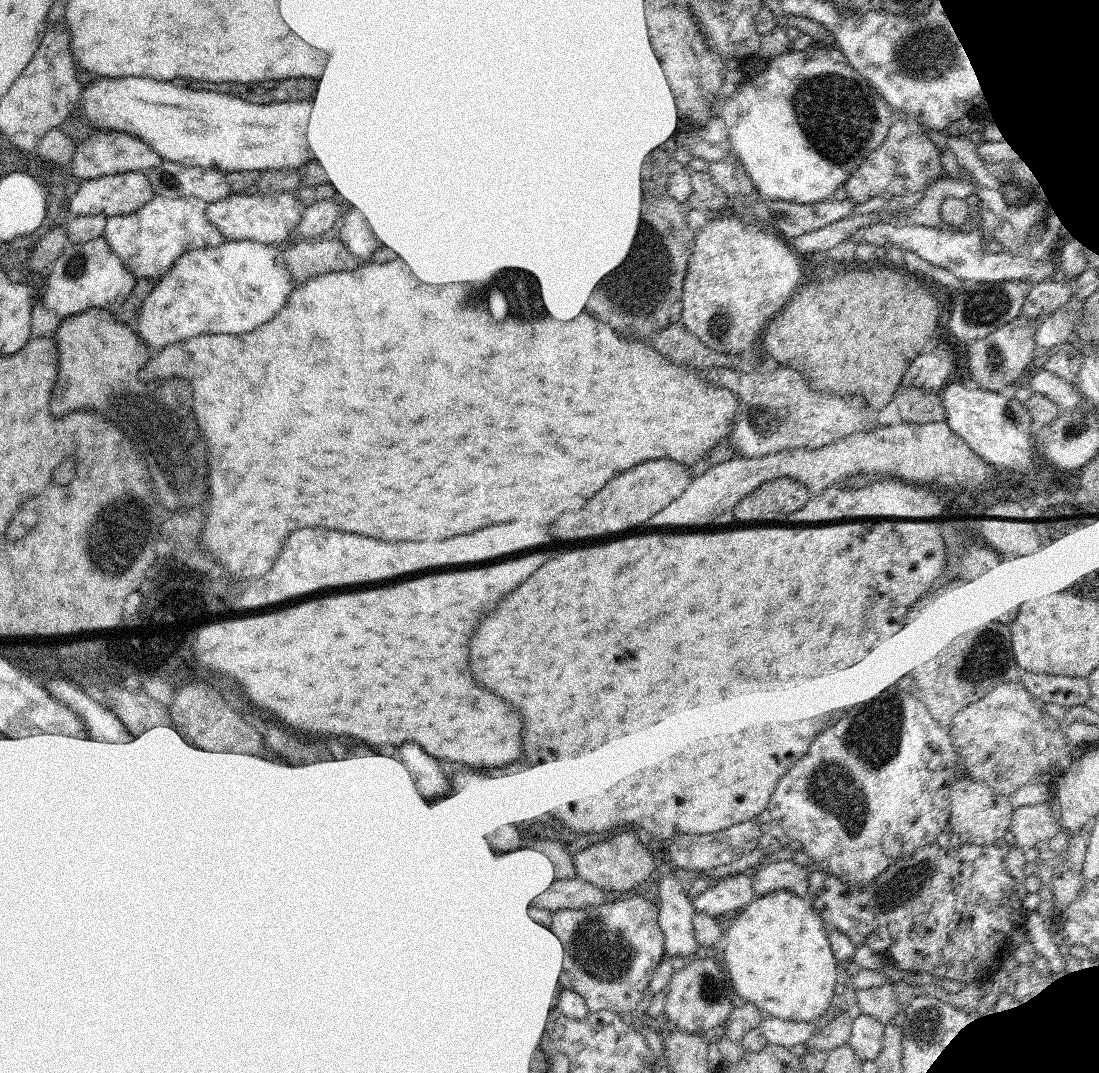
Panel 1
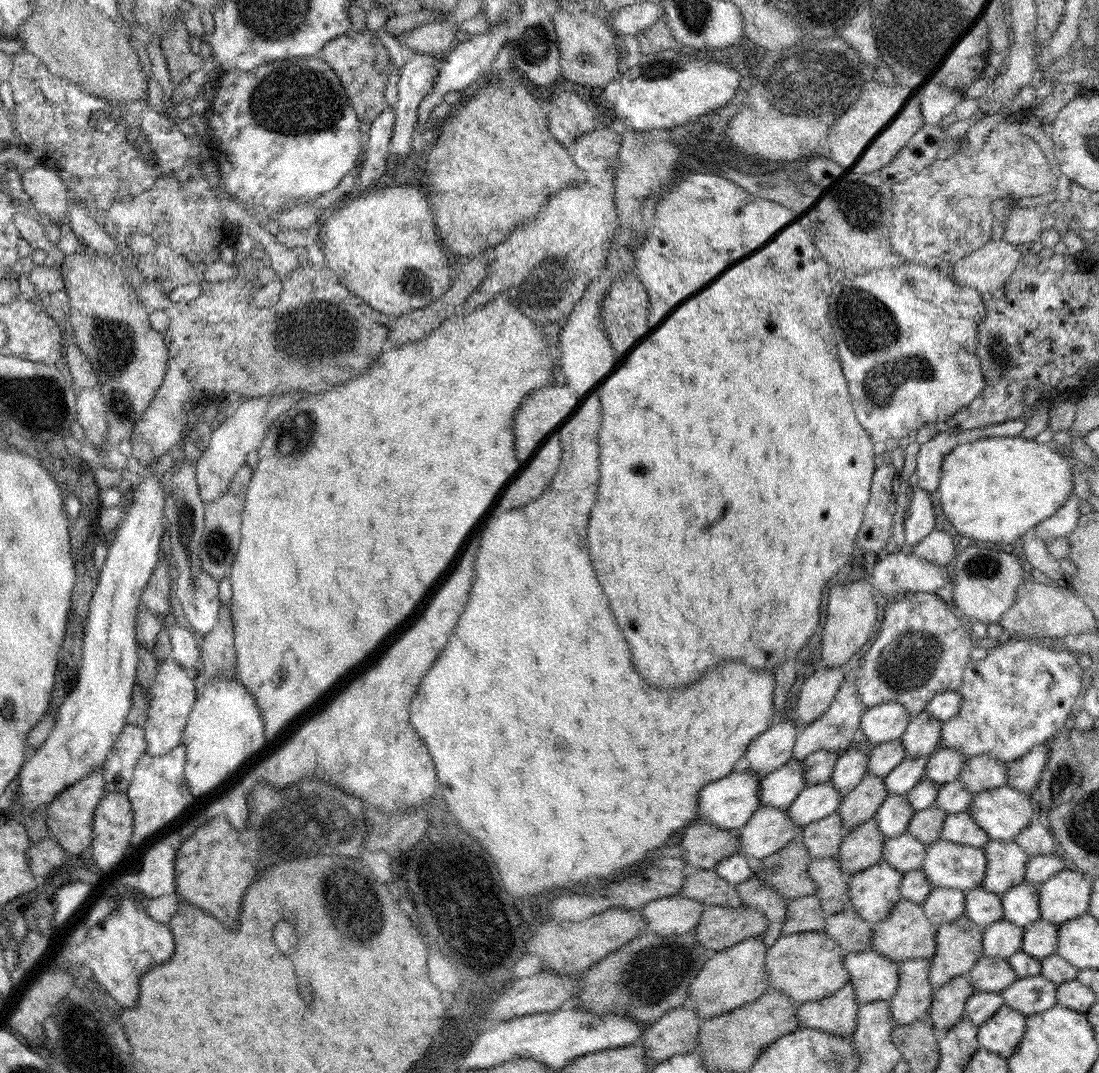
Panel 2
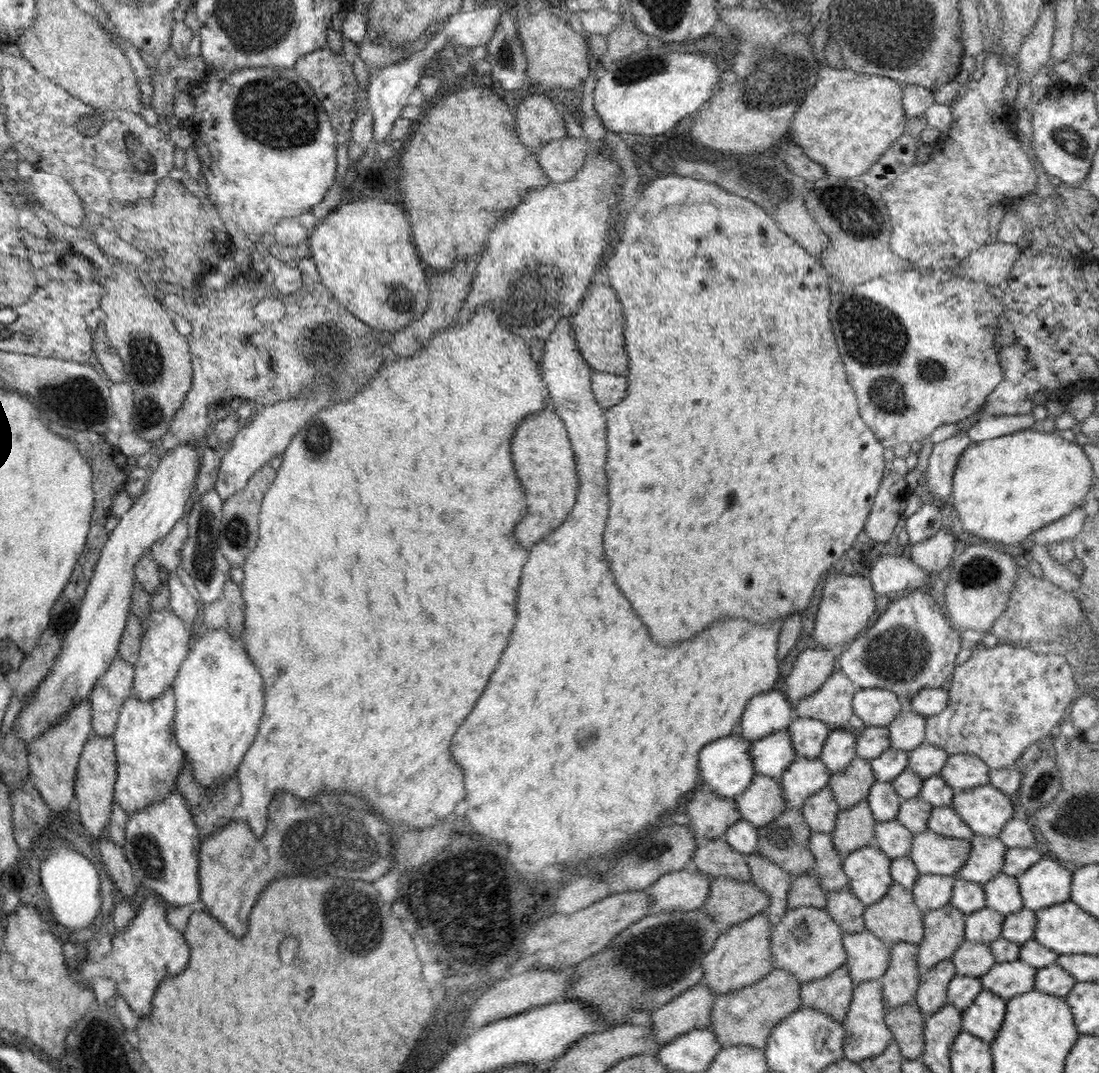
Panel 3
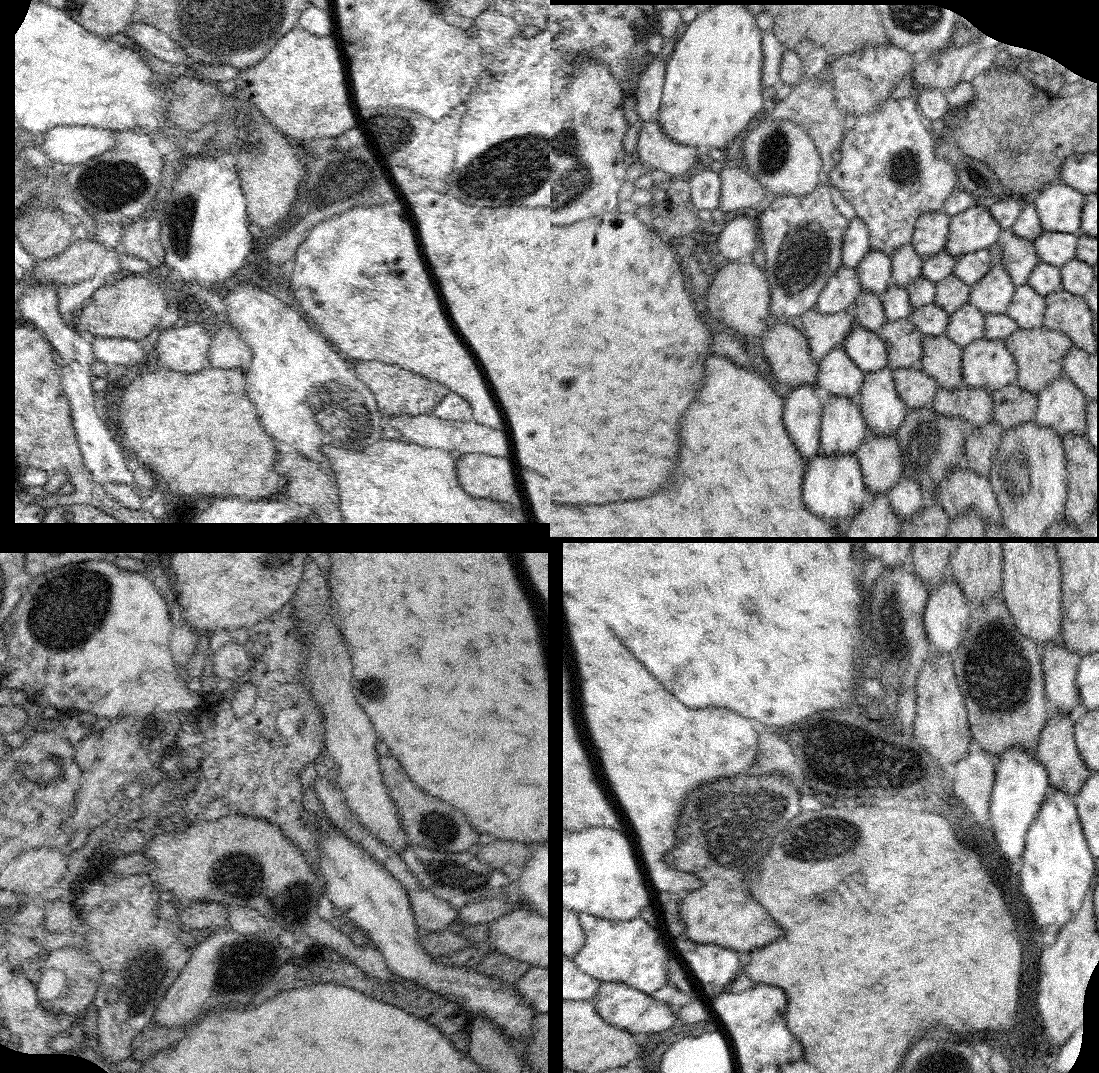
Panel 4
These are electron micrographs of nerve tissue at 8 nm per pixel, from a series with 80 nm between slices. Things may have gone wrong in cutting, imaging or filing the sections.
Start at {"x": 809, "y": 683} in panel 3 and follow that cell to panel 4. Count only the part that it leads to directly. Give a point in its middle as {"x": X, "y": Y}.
{"x": 784, "y": 344}

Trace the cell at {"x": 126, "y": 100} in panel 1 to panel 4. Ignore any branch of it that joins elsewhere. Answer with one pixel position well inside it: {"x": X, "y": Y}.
{"x": 369, "y": 897}

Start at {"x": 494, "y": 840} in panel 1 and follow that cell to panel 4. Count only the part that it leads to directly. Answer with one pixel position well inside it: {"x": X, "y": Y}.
{"x": 802, "y": 413}

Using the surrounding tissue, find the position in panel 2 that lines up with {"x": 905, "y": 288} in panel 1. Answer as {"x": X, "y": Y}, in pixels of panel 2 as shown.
{"x": 484, "y": 114}

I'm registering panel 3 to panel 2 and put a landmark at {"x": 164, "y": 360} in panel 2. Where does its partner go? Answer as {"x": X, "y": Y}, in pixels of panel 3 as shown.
{"x": 188, "y": 366}

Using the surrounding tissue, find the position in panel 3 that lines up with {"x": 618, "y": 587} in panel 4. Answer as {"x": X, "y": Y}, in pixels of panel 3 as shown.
{"x": 547, "y": 630}

